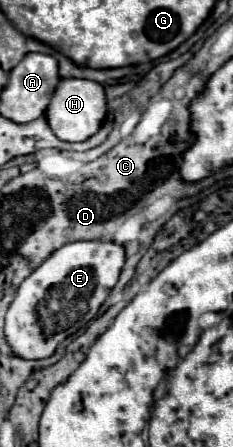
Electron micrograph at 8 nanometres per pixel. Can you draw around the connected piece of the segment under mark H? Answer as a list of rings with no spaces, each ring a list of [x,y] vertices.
[[[80,78],[60,80],[58,90],[54,92],[54,98],[50,100],[50,106],[46,110],[46,118],[48,118],[52,132],[60,140],[66,140],[66,142],[82,142],[94,136],[100,130],[104,116],[106,116],[104,88],[98,82],[80,80]]]

